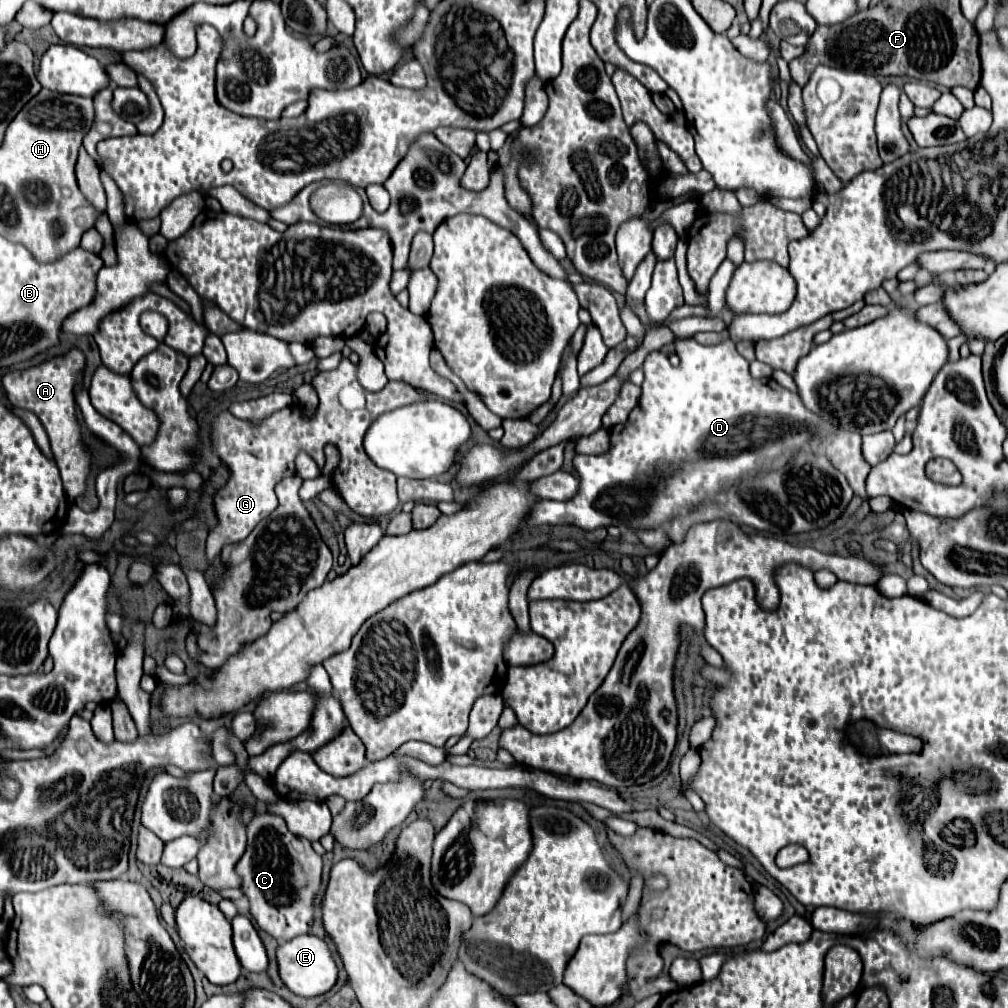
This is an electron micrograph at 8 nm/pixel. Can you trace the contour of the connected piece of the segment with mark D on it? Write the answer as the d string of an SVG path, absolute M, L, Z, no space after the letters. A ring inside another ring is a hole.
M676 339L674 341L676 345L676 353L680 357L680 365L678 367L672 367L668 357L662 353L662 351L652 351L648 353L646 361L644 361L644 383L642 383L642 397L638 401L638 405L632 409L630 417L626 423L620 423L620 425L614 425L610 429L610 447L606 453L600 453L600 455L576 455L572 465L580 477L580 493L576 493L576 497L572 497L572 501L540 501L540 505L536 505L536 509L532 509L532 517L528 517L528 527L536 527L536 525L576 525L576 527L582 527L582 529L598 529L598 527L608 527L608 525L616 525L616 527L630 527L630 529L654 529L654 527L662 527L666 525L674 515L676 511L692 511L694 507L698 507L700 503L704 501L712 501L716 499L716 495L740 481L746 473L758 473L758 471L764 471L764 465L760 465L758 461L772 461L776 457L788 457L792 455L794 451L806 447L806 443L810 443L810 439L814 437L812 433L830 433L834 429L834 425L822 421L818 415L814 415L812 411L808 411L804 407L804 403L800 401L800 397L784 387L780 387L774 379L754 379L748 371L748 361L736 351L736 345L732 339L726 339L718 345L700 345L696 343L694 339Z

